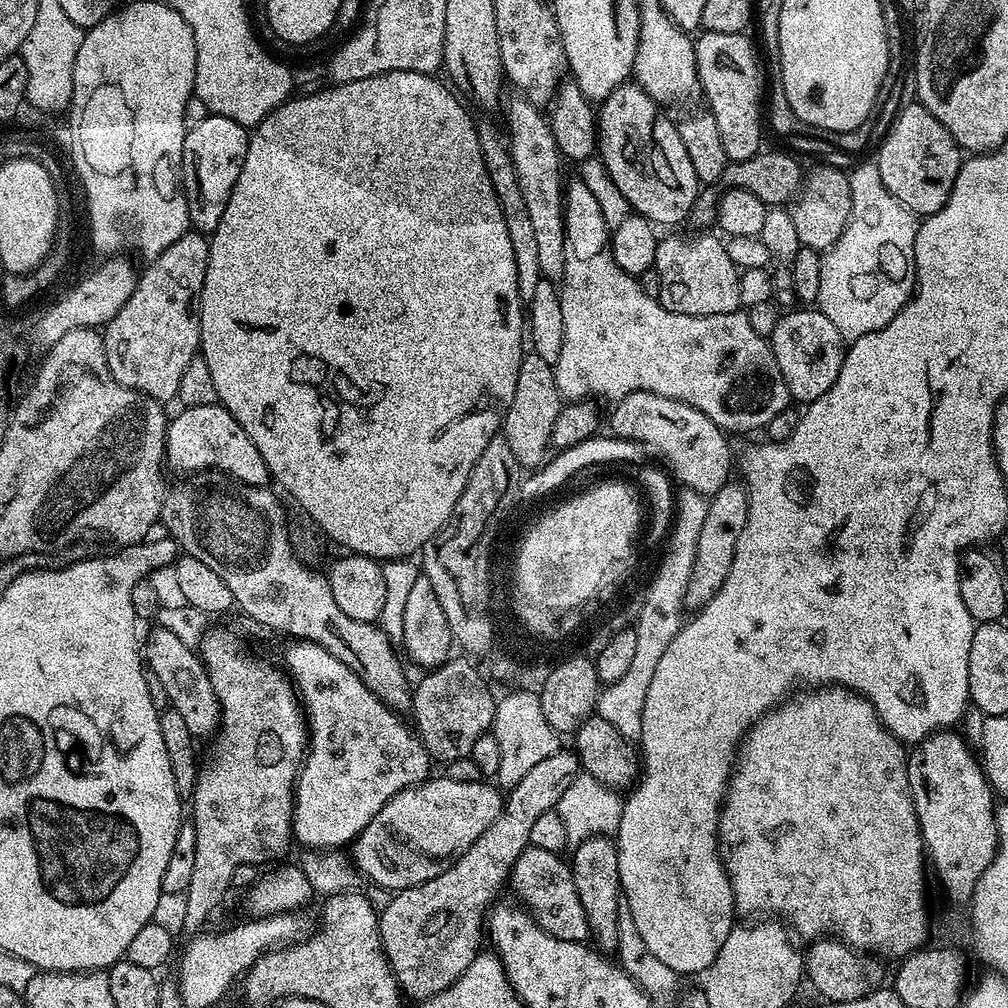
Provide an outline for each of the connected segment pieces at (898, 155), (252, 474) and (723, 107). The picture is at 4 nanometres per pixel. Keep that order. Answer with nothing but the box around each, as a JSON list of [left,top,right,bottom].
[[874,102,962,217],[164,402,269,484],[695,31,766,161]]

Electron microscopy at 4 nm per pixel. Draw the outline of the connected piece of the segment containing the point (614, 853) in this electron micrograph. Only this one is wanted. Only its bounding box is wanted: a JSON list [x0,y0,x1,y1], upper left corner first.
[570,836,622,953]

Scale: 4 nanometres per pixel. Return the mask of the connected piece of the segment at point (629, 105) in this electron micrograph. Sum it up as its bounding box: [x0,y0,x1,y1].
[598,82,702,225]

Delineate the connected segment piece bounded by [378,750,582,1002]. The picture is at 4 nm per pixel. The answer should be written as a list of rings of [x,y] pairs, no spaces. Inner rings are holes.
[[[572,750],[555,752],[550,754],[550,758],[538,762],[538,766],[529,770],[526,778],[518,782],[518,786],[507,789],[493,824],[487,826],[472,845],[460,852],[447,866],[441,867],[428,881],[397,891],[384,904],[378,916],[378,939],[393,978],[409,1001],[412,999],[413,1002],[419,1002],[437,996],[442,990],[449,988],[466,970],[466,966],[470,966],[470,962],[474,962],[474,958],[480,955],[480,943],[485,943],[486,940],[486,917],[497,899],[496,891],[503,884],[505,887],[514,862],[530,847],[530,829],[534,827],[534,821],[541,814],[555,809],[566,786],[570,786],[572,779],[581,775],[581,772],[580,758]]]

